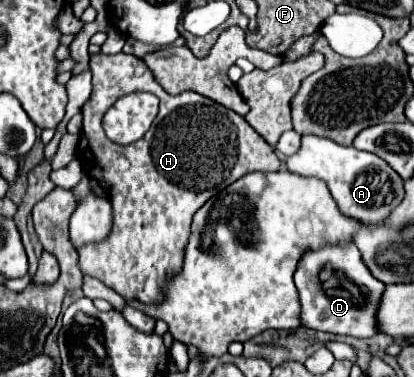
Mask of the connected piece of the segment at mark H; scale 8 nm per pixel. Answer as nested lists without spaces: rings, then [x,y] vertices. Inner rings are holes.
[[[118,53],[118,55],[90,55],[92,69],[92,85],[94,91],[90,99],[82,107],[84,127],[82,139],[78,143],[78,159],[84,165],[86,175],[90,177],[90,157],[102,169],[100,177],[110,181],[110,201],[114,207],[114,227],[106,241],[84,245],[78,249],[80,269],[96,279],[100,279],[106,287],[120,293],[124,299],[138,299],[142,303],[158,303],[160,287],[164,281],[172,277],[172,273],[180,271],[184,259],[184,247],[190,237],[192,215],[220,189],[232,185],[242,175],[252,171],[280,171],[282,163],[278,161],[274,147],[270,147],[238,113],[218,105],[216,101],[202,97],[194,91],[184,91],[180,95],[168,95],[152,77],[152,71],[146,63],[134,55]],[[134,91],[150,91],[160,99],[160,113],[154,119],[148,133],[130,145],[112,143],[102,129],[102,117],[108,107],[114,105],[120,97]]]

